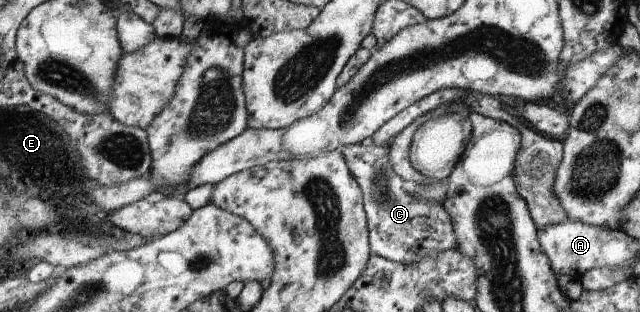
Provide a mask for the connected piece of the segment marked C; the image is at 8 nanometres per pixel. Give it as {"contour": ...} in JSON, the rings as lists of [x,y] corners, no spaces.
{"contour":[[[368,140],[346,148],[346,160],[365,196],[371,252],[394,261],[419,264],[431,252],[436,255],[436,252],[458,249],[458,237],[450,213],[438,202],[413,196],[413,184],[404,180],[391,164],[390,147],[390,143],[376,146]]]}

